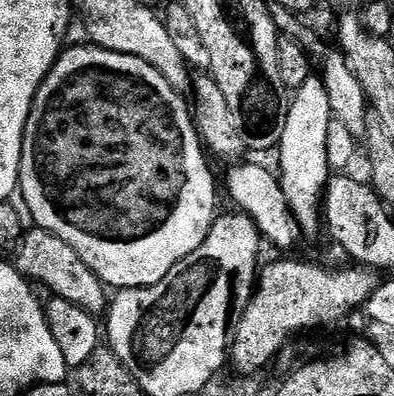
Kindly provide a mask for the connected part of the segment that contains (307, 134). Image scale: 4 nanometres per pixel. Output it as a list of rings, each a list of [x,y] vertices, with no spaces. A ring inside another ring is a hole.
[[[320,75],[309,77],[303,86],[296,89],[289,105],[287,126],[283,126],[283,138],[279,145],[281,152],[281,189],[290,214],[302,233],[313,236],[323,224],[323,197],[329,183],[331,169],[327,162],[327,126],[333,119],[331,102]]]

